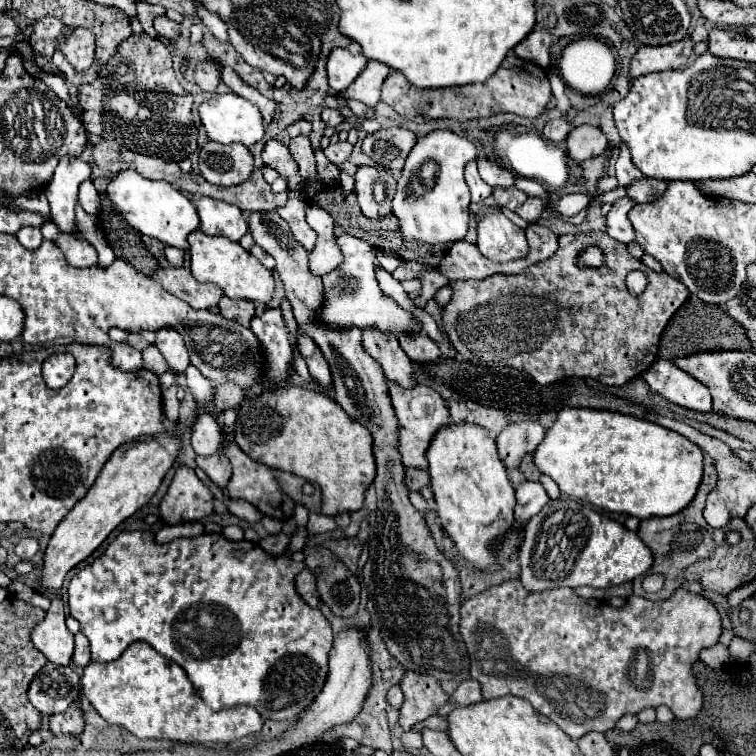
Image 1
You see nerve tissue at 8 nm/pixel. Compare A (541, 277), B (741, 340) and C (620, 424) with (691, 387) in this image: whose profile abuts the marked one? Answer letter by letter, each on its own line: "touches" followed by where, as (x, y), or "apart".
A: touches (650, 367)
B: touches (664, 358)
C: apart

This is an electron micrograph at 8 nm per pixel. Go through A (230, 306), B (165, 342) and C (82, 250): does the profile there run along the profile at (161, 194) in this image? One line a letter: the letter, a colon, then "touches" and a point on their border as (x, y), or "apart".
A: apart
B: apart
C: apart

